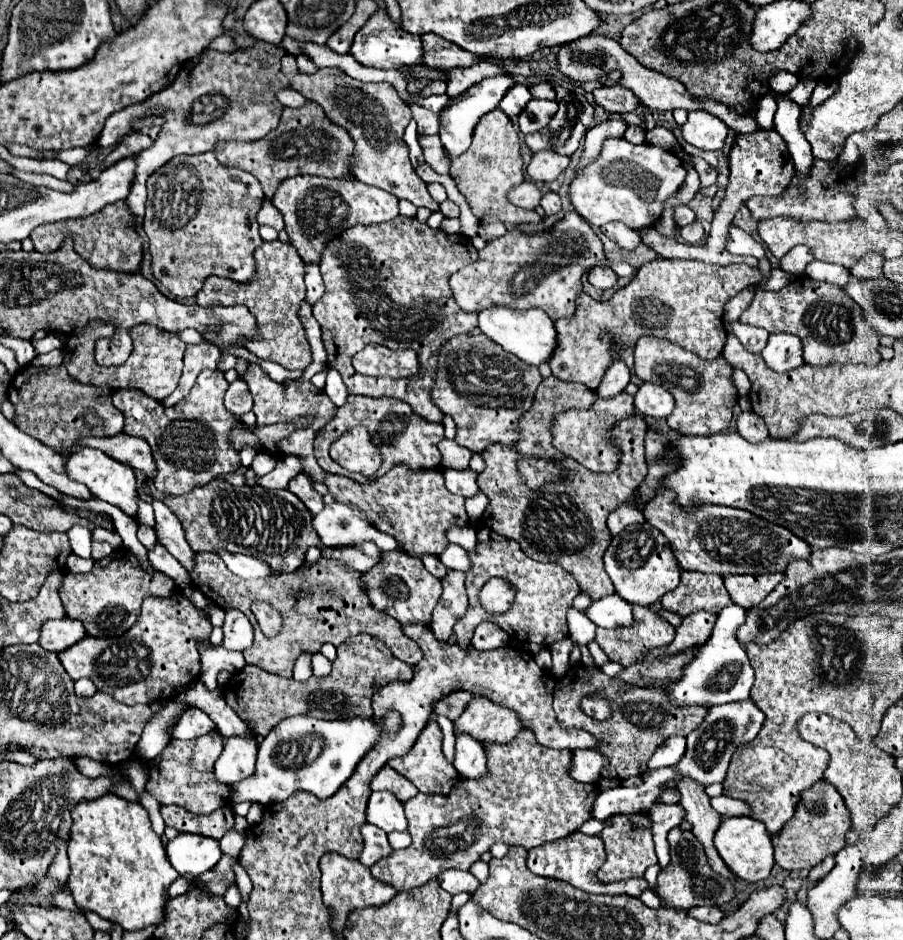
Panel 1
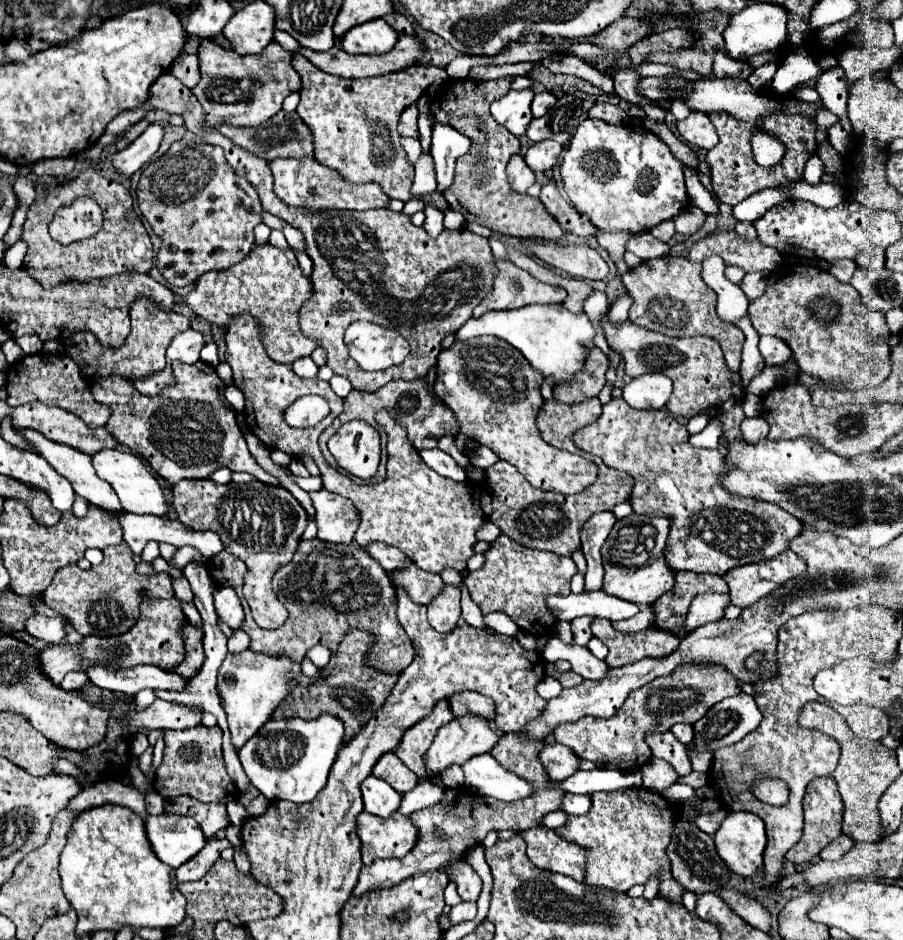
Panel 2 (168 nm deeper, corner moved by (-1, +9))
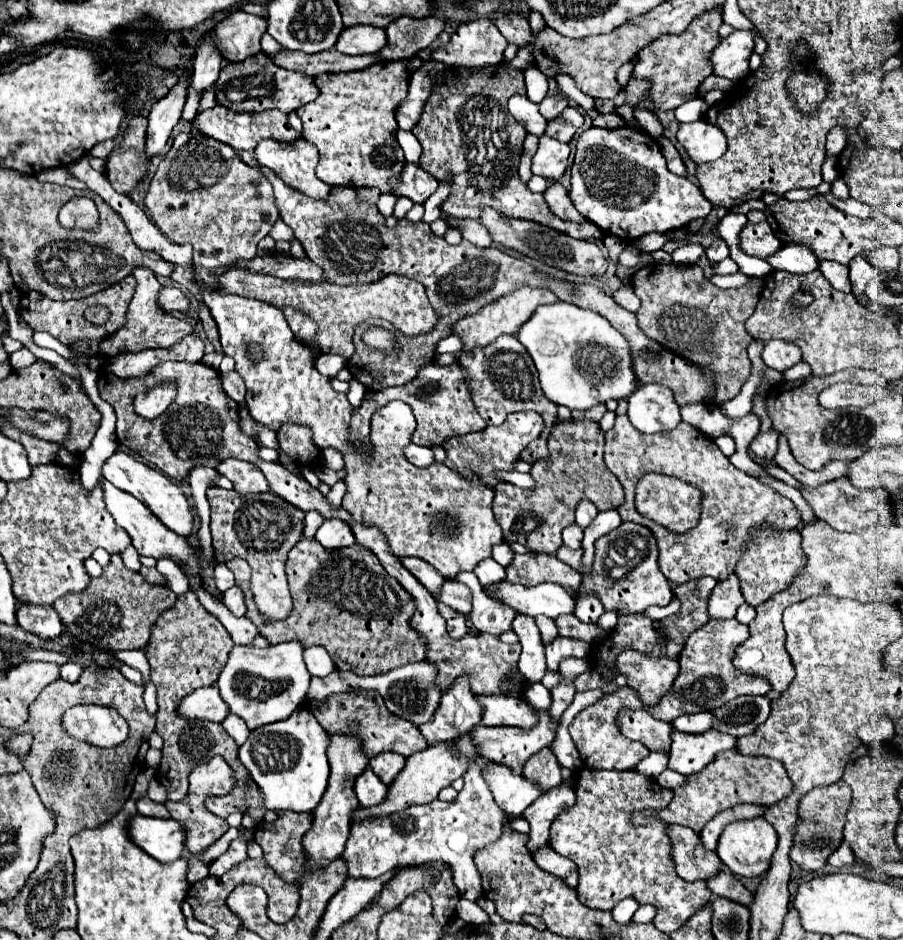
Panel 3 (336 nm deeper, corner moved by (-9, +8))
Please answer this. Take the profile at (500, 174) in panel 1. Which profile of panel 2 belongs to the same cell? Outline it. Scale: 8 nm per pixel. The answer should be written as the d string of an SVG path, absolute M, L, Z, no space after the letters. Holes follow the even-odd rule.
M471 77L465 79L447 79L437 97L431 99L431 109L435 113L435 121L451 121L459 133L467 135L473 141L471 153L467 157L459 157L455 165L455 181L443 193L449 207L463 213L465 221L479 223L489 227L491 231L513 235L513 237L541 237L541 239L559 239L563 229L547 213L543 203L535 197L515 193L505 177L505 167L509 159L521 151L521 141L503 125L499 125L491 117L491 103L503 97L511 87L507 79L495 81L475 81Z

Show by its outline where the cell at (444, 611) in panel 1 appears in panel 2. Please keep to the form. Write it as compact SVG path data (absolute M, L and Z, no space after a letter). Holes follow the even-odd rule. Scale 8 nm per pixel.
M445 585L441 593L427 605L429 609L429 623L439 633L449 633L457 627L457 621L461 617L461 589L455 585Z

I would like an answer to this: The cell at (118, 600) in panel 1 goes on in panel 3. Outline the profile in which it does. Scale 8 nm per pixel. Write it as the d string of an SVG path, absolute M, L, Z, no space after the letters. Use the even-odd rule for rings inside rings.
M119 554L111 556L111 562L103 568L99 578L91 578L83 594L67 594L53 604L61 622L69 632L91 646L103 650L135 650L143 648L149 638L149 628L155 618L175 604L175 594L161 584L149 584L139 572L125 568Z

